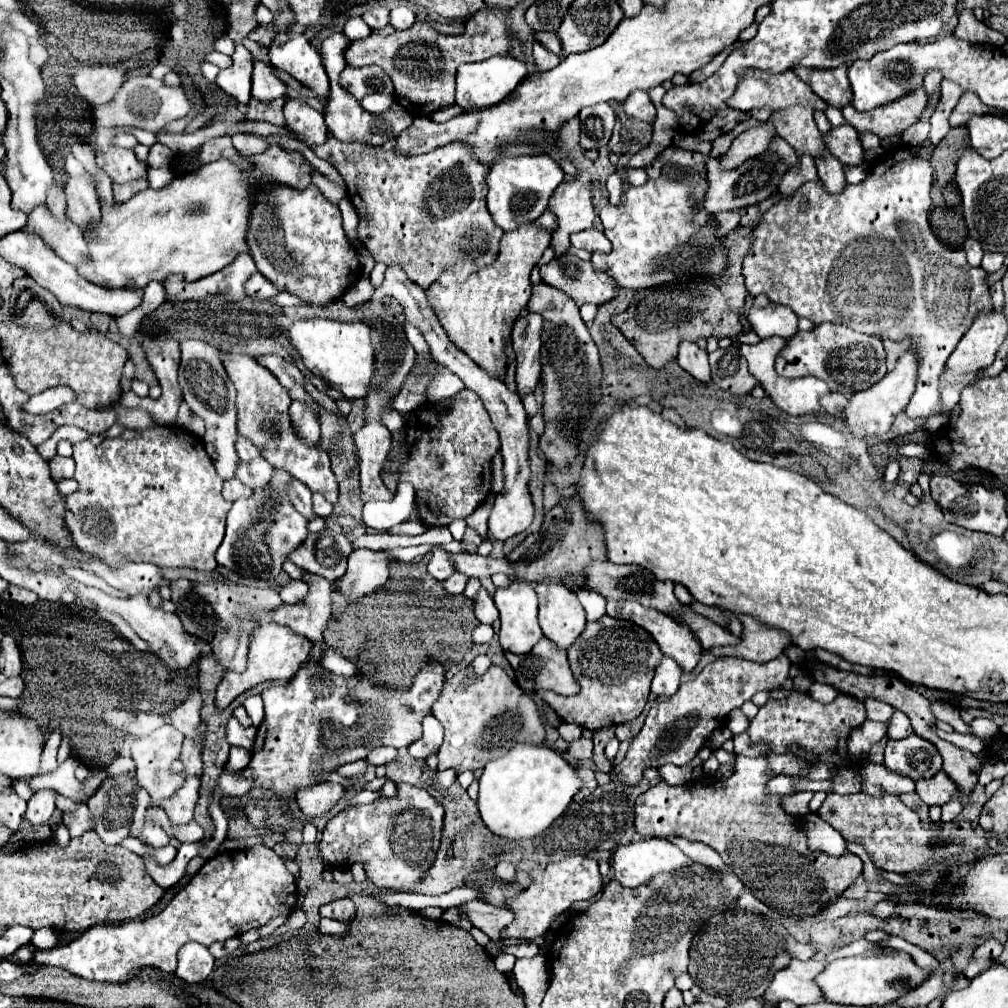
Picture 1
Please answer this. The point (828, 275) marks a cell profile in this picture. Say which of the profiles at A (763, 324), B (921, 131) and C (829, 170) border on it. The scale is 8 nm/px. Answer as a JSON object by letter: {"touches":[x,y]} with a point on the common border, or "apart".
{"A":{"touches":[786,306]},"B":{"touches":[907,146]},"C":{"touches":[828,191]}}

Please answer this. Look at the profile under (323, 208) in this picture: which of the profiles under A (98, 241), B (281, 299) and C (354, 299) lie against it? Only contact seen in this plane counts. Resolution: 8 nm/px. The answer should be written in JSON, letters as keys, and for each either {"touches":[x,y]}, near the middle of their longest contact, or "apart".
{"A":{"touches":[254,205]},"B":{"touches":[293,295]},"C":{"touches":[350,287]}}

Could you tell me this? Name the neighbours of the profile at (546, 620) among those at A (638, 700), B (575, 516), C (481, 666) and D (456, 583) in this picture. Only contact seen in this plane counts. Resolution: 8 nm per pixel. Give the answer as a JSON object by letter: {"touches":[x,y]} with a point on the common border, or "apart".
{"A":{"touches":[578,637]},"B":{"touches":[558,582]},"C":"apart","D":"apart"}

